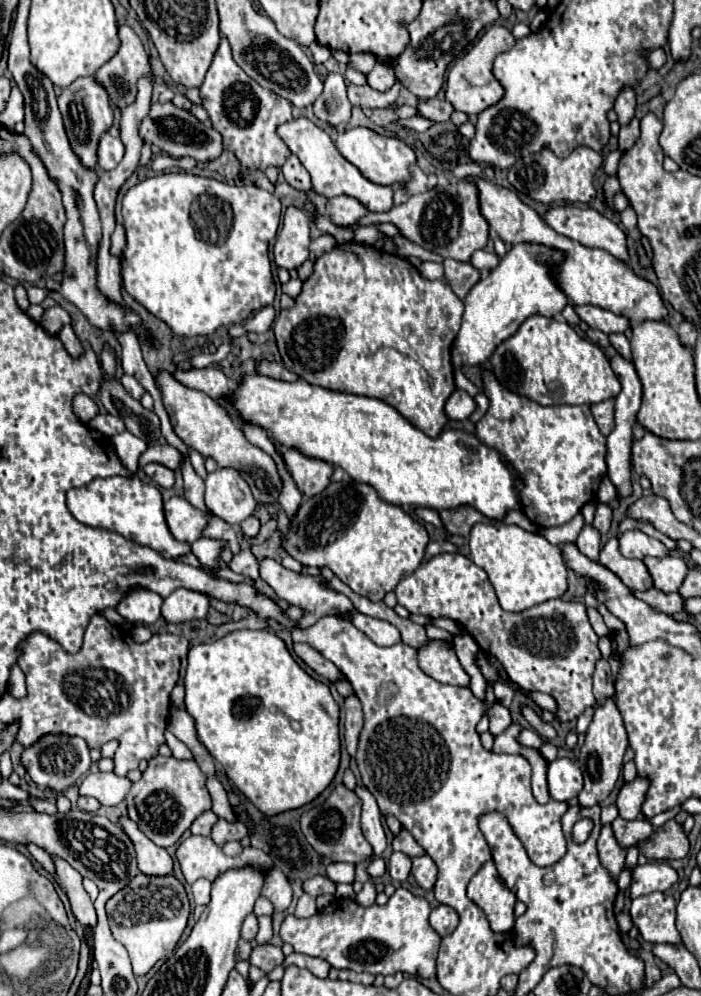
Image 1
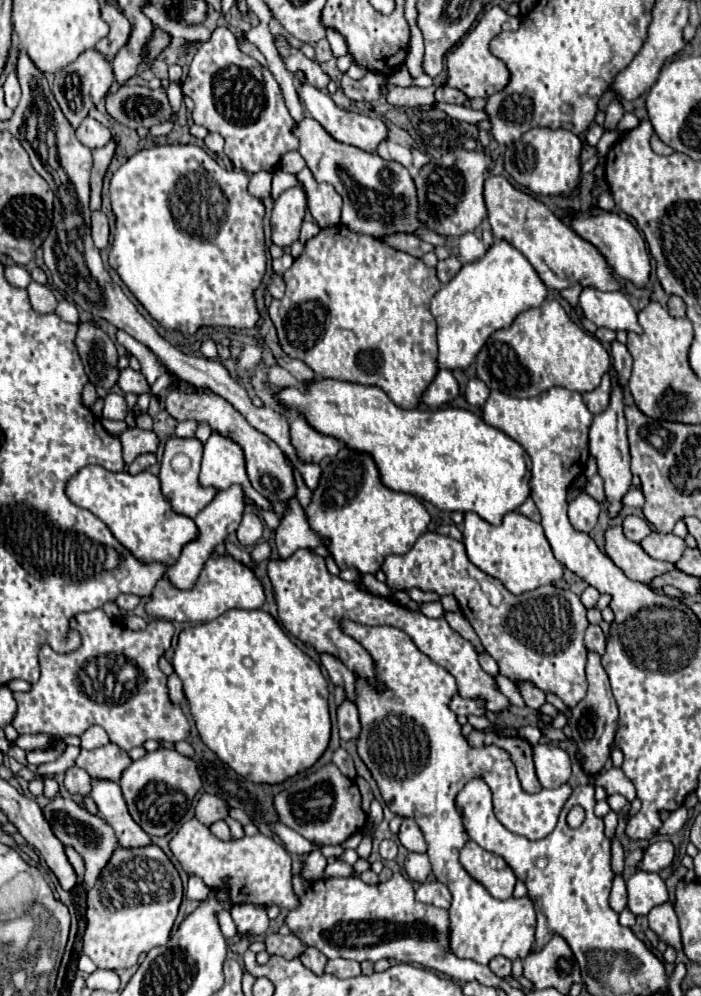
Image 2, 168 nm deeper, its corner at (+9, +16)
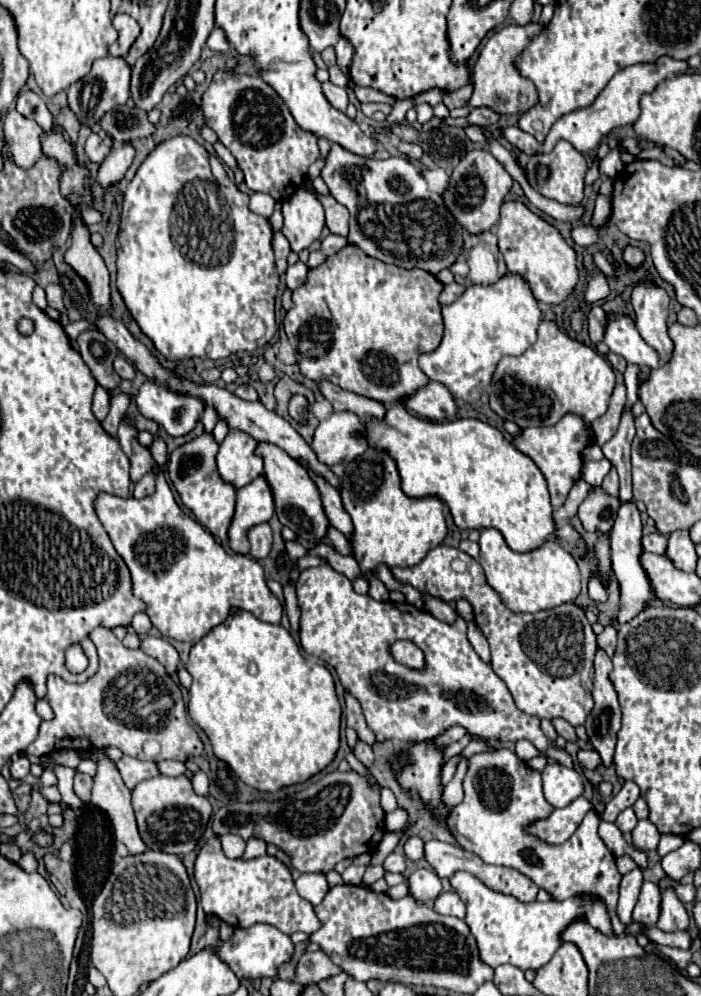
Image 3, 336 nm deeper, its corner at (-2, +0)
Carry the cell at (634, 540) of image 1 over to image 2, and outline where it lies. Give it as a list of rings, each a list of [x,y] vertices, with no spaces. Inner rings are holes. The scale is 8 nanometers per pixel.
[[[626,516],[624,518],[624,534],[628,540],[634,540],[634,542],[640,542],[644,540],[652,530],[650,530],[650,524],[644,520],[644,518],[638,518],[638,516]]]

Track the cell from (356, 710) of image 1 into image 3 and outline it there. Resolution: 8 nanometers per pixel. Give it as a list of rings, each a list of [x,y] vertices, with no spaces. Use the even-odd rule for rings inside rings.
[[[357,740],[355,748],[353,748],[353,754],[355,754],[357,760],[359,760],[361,764],[365,764],[367,768],[373,764],[373,750],[371,750],[371,746],[365,744],[363,740]]]

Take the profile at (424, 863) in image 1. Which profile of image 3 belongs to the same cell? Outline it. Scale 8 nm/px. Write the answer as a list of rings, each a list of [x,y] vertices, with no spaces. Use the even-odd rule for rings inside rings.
[[[419,868],[409,876],[409,892],[419,902],[431,902],[441,892],[441,880],[433,870]]]

